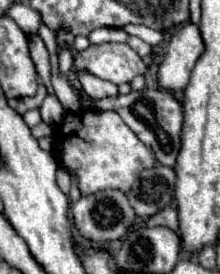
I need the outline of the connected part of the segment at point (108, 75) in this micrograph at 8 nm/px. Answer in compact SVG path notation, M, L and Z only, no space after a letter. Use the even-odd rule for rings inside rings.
M97 44L89 46L83 52L77 52L73 56L73 72L69 74L69 80L79 86L75 72L91 72L103 80L109 80L113 84L125 84L131 82L135 76L145 74L149 70L149 64L131 50L127 44Z

